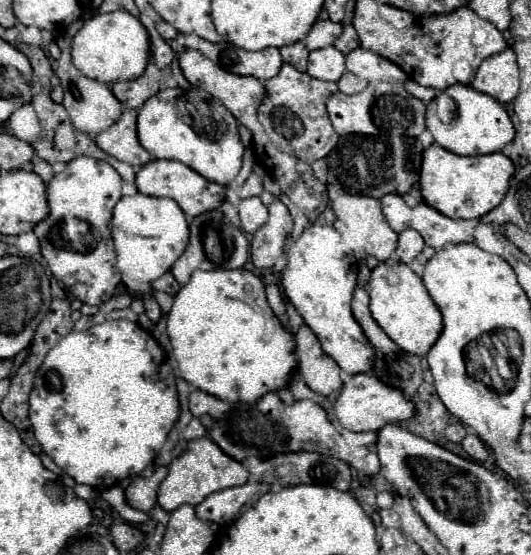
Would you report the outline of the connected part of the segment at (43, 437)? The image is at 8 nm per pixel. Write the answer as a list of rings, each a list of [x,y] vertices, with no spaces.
[[[107,319],[85,331],[69,331],[43,359],[31,393],[29,421],[41,449],[77,483],[103,485],[107,481],[141,475],[157,455],[180,413],[180,403],[166,352],[137,323]]]

